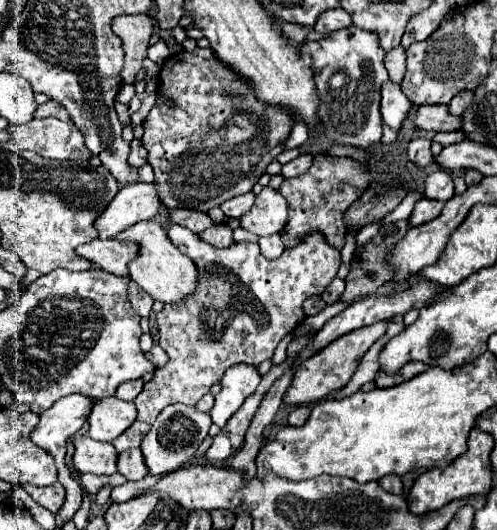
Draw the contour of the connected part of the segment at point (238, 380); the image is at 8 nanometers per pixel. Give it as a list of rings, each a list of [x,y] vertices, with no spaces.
[[[236,363],[234,367],[230,367],[230,371],[226,371],[220,381],[222,391],[216,395],[214,407],[210,411],[212,423],[224,427],[226,421],[240,409],[244,399],[256,391],[260,381],[262,375],[256,365]]]

